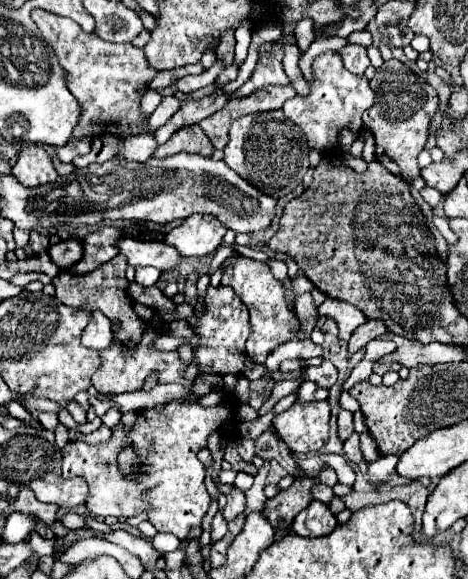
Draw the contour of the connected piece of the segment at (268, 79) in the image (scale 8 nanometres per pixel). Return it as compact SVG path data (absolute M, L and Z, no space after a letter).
M283 35L277 41L277 51L273 51L273 55L261 55L257 61L255 71L251 73L251 77L247 79L247 83L243 83L243 87L239 89L237 95L249 95L265 85L285 85L289 83L283 67L281 67L281 43L285 43L285 39L289 39L289 43L297 45L297 37L295 35Z

